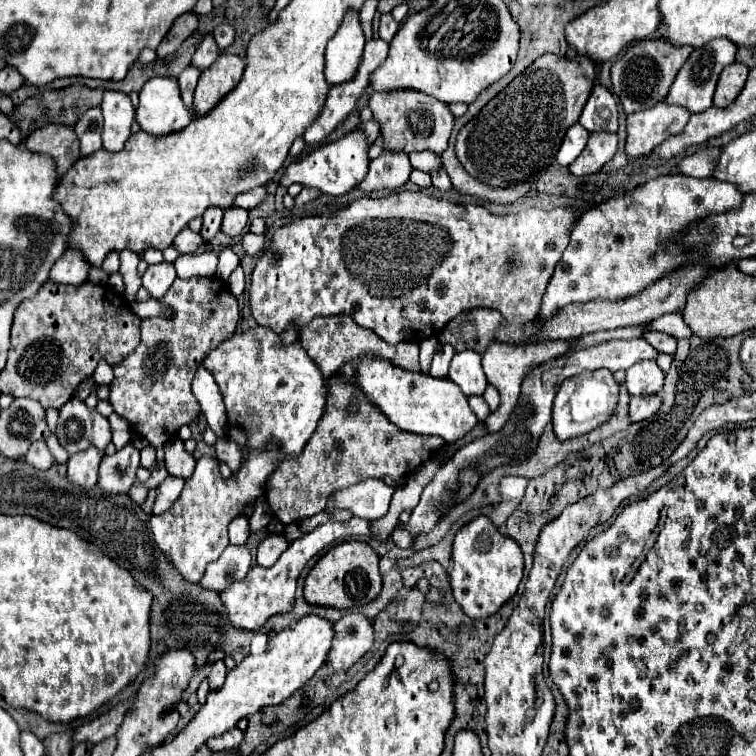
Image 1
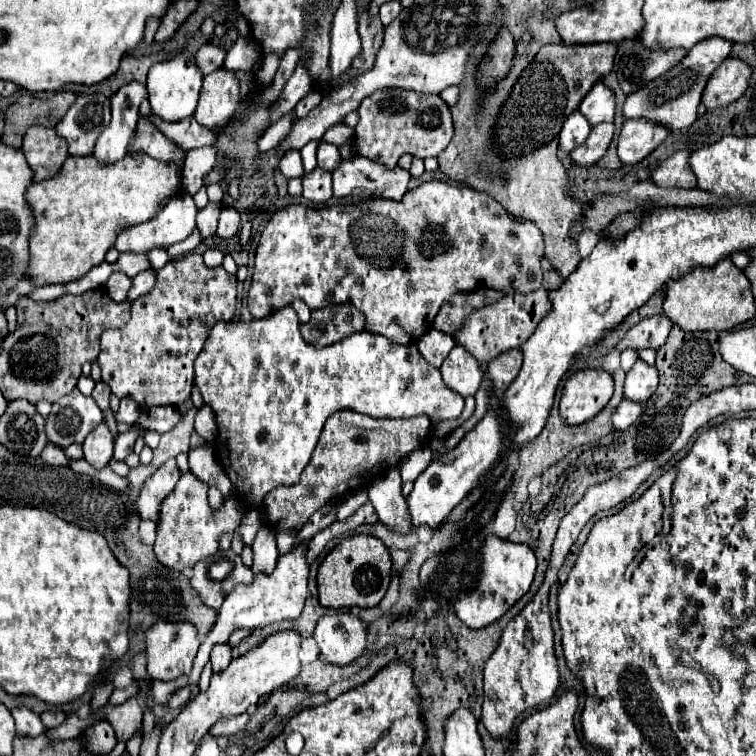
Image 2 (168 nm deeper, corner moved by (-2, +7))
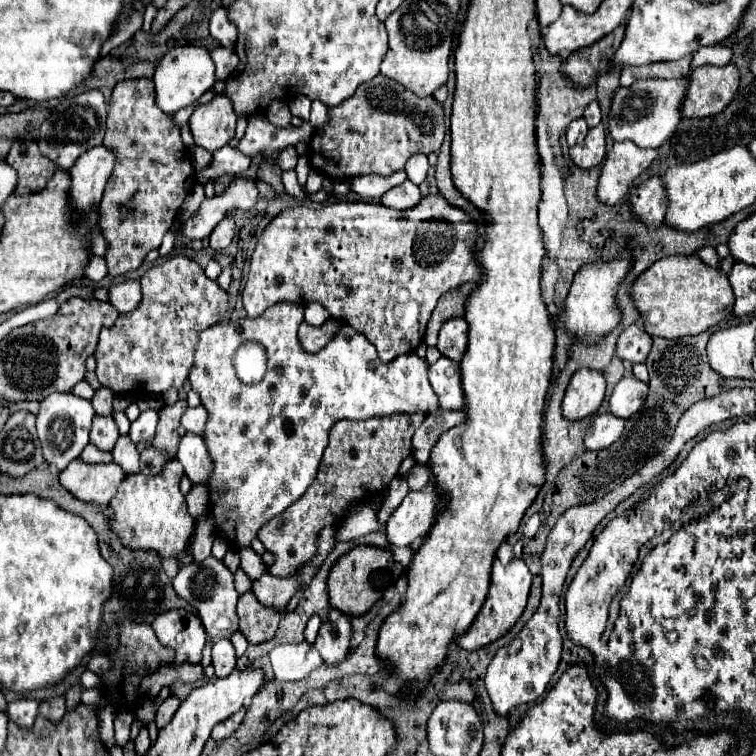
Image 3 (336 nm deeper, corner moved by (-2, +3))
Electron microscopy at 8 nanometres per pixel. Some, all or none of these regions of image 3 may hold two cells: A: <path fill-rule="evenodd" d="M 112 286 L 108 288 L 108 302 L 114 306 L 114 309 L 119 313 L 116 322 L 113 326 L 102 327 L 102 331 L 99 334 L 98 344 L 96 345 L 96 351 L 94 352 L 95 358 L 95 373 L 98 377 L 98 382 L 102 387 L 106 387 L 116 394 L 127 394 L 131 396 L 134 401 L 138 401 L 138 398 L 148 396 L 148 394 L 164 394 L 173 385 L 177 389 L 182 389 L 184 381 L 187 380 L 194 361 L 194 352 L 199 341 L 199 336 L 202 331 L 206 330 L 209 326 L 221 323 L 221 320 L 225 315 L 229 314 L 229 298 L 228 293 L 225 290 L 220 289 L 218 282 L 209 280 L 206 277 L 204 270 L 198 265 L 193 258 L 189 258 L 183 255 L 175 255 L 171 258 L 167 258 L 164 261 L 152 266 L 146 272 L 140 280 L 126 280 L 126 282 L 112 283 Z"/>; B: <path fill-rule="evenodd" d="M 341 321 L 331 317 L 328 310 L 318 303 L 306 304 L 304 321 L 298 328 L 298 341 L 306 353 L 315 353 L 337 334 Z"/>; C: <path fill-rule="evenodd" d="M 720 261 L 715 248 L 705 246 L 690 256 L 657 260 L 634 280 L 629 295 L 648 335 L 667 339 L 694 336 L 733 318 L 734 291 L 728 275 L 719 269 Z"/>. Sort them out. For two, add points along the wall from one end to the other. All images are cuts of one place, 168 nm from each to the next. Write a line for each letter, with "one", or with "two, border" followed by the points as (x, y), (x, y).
A: two, border (139, 280), (141, 293), (139, 302), (130, 311), (119, 313)
B: two, border (331, 317), (320, 325), (304, 321)
C: two, border (695, 253), (701, 261), (718, 268)

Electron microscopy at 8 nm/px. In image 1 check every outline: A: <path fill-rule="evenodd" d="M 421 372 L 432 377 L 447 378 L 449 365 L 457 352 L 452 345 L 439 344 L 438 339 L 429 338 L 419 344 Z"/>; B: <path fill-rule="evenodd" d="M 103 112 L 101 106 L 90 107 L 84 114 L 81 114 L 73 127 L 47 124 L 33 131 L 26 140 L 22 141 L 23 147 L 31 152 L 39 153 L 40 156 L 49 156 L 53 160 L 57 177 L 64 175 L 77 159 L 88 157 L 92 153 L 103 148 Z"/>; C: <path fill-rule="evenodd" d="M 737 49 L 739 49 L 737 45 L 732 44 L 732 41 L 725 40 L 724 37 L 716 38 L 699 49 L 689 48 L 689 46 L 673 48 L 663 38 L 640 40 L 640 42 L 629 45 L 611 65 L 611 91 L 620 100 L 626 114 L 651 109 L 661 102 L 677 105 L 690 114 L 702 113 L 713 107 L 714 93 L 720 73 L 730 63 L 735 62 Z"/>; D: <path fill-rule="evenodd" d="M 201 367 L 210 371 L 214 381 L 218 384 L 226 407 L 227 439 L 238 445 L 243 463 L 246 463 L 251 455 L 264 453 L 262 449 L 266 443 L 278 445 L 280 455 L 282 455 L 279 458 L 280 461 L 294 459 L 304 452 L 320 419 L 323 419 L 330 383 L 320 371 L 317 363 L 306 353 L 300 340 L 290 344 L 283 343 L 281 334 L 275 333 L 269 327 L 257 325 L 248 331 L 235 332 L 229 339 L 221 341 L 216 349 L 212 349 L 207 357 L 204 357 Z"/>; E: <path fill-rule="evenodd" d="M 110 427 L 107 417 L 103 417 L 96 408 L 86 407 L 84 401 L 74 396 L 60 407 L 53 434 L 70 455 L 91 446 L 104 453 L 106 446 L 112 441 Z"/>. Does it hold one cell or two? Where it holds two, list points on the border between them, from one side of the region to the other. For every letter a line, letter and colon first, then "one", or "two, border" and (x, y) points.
A: two, border (439, 344), (432, 353), (428, 372)
B: two, border (73, 127), (72, 132), (79, 145), (80, 157)
C: two, border (693, 49), (675, 74), (663, 101)
D: one
E: one

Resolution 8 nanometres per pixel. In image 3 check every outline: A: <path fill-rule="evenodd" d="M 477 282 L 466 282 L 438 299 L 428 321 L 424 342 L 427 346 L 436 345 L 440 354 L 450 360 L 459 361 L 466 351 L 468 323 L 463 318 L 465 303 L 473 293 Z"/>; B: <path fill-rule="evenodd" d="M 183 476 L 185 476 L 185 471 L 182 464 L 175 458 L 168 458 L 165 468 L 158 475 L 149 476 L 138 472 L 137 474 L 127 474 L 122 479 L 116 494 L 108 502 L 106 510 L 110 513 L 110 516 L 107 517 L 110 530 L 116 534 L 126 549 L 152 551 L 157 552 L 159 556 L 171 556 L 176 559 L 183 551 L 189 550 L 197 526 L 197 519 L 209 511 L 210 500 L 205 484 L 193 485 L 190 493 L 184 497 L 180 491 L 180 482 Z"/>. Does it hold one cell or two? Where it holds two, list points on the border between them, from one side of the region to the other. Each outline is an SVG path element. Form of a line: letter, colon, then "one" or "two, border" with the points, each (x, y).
A: two, border (462, 317), (450, 317), (440, 327), (437, 333), (436, 344)
B: two, border (185, 497), (187, 512), (196, 519)

